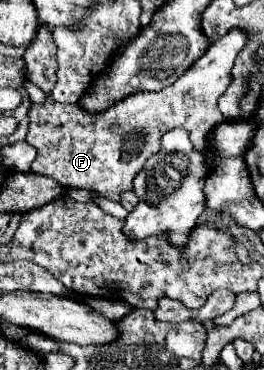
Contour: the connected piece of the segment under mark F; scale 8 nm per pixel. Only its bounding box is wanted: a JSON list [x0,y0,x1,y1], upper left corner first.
[27,29,245,201]

